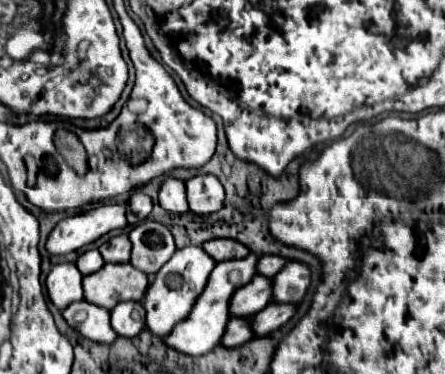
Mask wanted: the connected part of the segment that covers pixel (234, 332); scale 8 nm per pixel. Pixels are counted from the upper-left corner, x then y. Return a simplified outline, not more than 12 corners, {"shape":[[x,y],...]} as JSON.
{"shape":[[231,318],[225,348],[243,346],[253,338],[249,318]]}

